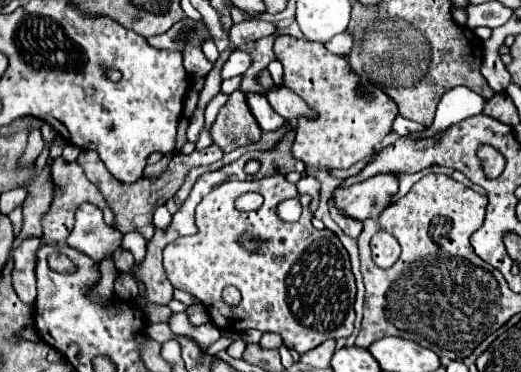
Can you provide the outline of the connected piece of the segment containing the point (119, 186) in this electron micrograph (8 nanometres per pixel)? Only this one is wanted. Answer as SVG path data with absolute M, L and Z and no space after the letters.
M211 144L211 146L205 148L205 150L195 150L195 152L187 154L187 156L183 156L183 154L173 154L173 158L171 158L169 166L165 168L163 176L157 176L157 178L141 178L141 180L135 182L135 184L123 184L123 182L115 180L115 178L107 172L105 164L99 160L99 156L97 156L95 150L83 150L83 152L77 156L77 162L79 162L79 166L85 170L87 178L101 190L103 198L107 200L107 204L109 204L111 210L115 212L115 216L117 216L117 224L115 224L117 230L119 230L121 234L139 232L139 234L149 242L151 236L153 236L153 232L155 232L155 230L153 230L153 224L151 224L151 222L153 222L153 212L155 212L159 206L163 206L169 198L175 196L175 192L183 186L185 176L187 176L193 168L205 166L205 164L213 164L213 162L217 162L217 160L221 160L221 158L223 158L223 152L221 152L221 148L219 148L217 144Z

